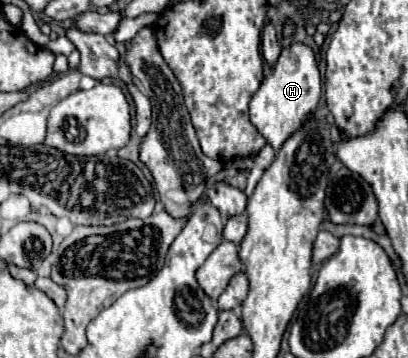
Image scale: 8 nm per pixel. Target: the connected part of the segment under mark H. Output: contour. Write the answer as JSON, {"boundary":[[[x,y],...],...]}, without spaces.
{"boundary":[[[291,43],[281,51],[281,57],[269,77],[261,81],[259,91],[249,105],[251,123],[265,137],[265,141],[279,151],[281,145],[313,115],[321,99],[321,77],[315,63],[315,53],[303,43]]]}

